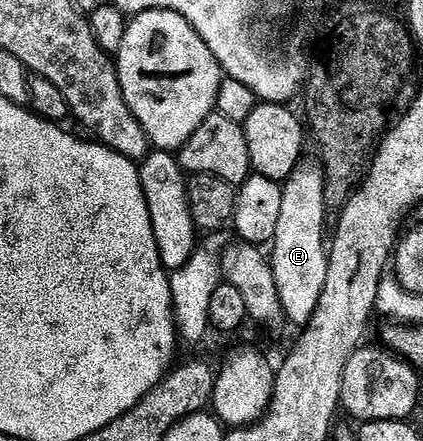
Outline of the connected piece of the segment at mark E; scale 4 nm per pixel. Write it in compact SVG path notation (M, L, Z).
M309 161L300 164L294 175L283 185L280 218L277 231L271 241L273 253L269 255L274 282L277 283L278 297L281 299L283 314L296 327L307 325L320 302L328 274L329 253L323 231L327 208L324 203L326 177L323 166Z

